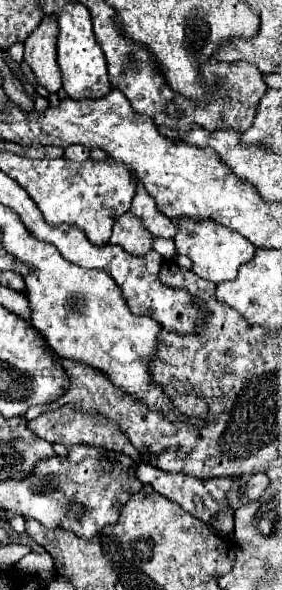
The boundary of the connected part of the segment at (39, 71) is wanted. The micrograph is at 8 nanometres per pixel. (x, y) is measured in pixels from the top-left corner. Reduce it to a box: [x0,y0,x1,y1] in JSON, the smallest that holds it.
[25,17,63,93]

